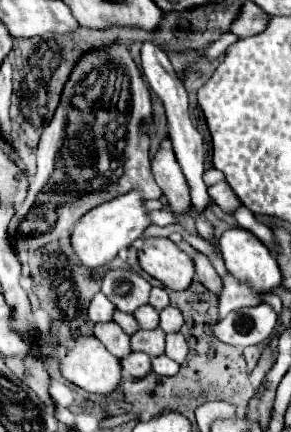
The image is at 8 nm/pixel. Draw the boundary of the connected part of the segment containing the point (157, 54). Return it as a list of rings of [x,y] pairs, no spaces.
[[[144,43],[142,45],[142,73],[144,73],[150,89],[162,99],[162,103],[166,107],[166,117],[168,117],[168,125],[170,125],[170,139],[172,139],[172,145],[174,145],[176,161],[180,163],[182,173],[186,175],[186,181],[188,181],[188,187],[190,187],[190,201],[192,201],[192,207],[196,211],[198,237],[208,241],[214,247],[214,253],[220,255],[218,239],[214,237],[214,227],[204,217],[204,209],[208,207],[208,201],[210,201],[208,187],[206,187],[206,183],[202,179],[202,173],[204,173],[204,145],[202,145],[202,135],[190,123],[190,117],[188,117],[188,95],[184,91],[184,85],[176,77],[168,55],[160,47],[156,47],[154,43]]]

